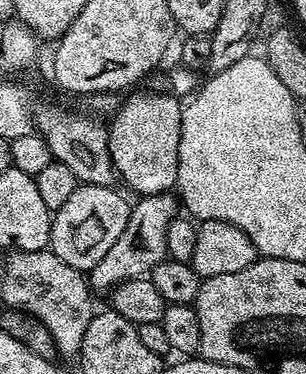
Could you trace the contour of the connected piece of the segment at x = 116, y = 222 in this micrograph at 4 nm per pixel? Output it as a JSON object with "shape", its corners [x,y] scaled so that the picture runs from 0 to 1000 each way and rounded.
{"shape":[[[304,489],[252,495],[242,516],[203,545],[203,559],[176,567],[163,668],[203,687],[216,709],[284,730],[346,687],[373,644],[386,644],[399,612],[412,612],[425,543],[379,508],[376,497],[324,500]]]}

